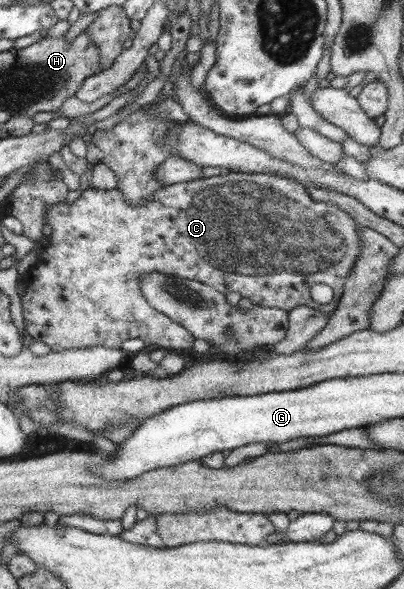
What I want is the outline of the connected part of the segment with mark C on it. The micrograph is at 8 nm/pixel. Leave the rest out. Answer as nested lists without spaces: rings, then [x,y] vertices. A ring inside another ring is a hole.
[[[230,171],[218,176],[200,177],[188,182],[179,182],[164,185],[159,192],[152,196],[150,201],[143,205],[133,205],[116,189],[100,190],[89,186],[79,198],[70,203],[56,203],[48,206],[47,223],[51,230],[47,245],[44,245],[30,271],[30,282],[26,284],[25,294],[21,296],[22,311],[25,321],[25,329],[34,341],[43,342],[53,352],[62,352],[68,349],[88,349],[93,347],[105,347],[121,352],[122,343],[126,340],[139,338],[144,344],[158,345],[162,349],[177,352],[190,352],[193,350],[195,336],[187,330],[183,324],[168,318],[160,310],[152,307],[148,300],[144,299],[143,288],[139,286],[139,278],[148,272],[161,272],[167,275],[176,275],[185,279],[206,283],[218,292],[227,295],[238,292],[243,298],[248,298],[253,305],[271,307],[274,309],[291,312],[298,306],[314,307],[315,310],[331,314],[339,306],[343,297],[343,286],[354,269],[355,262],[359,258],[359,224],[343,210],[340,210],[333,202],[316,202],[310,198],[307,190],[300,181],[278,176],[272,173],[242,173]],[[314,284],[327,284],[334,291],[334,300],[330,304],[320,305],[311,298],[310,287]]]

